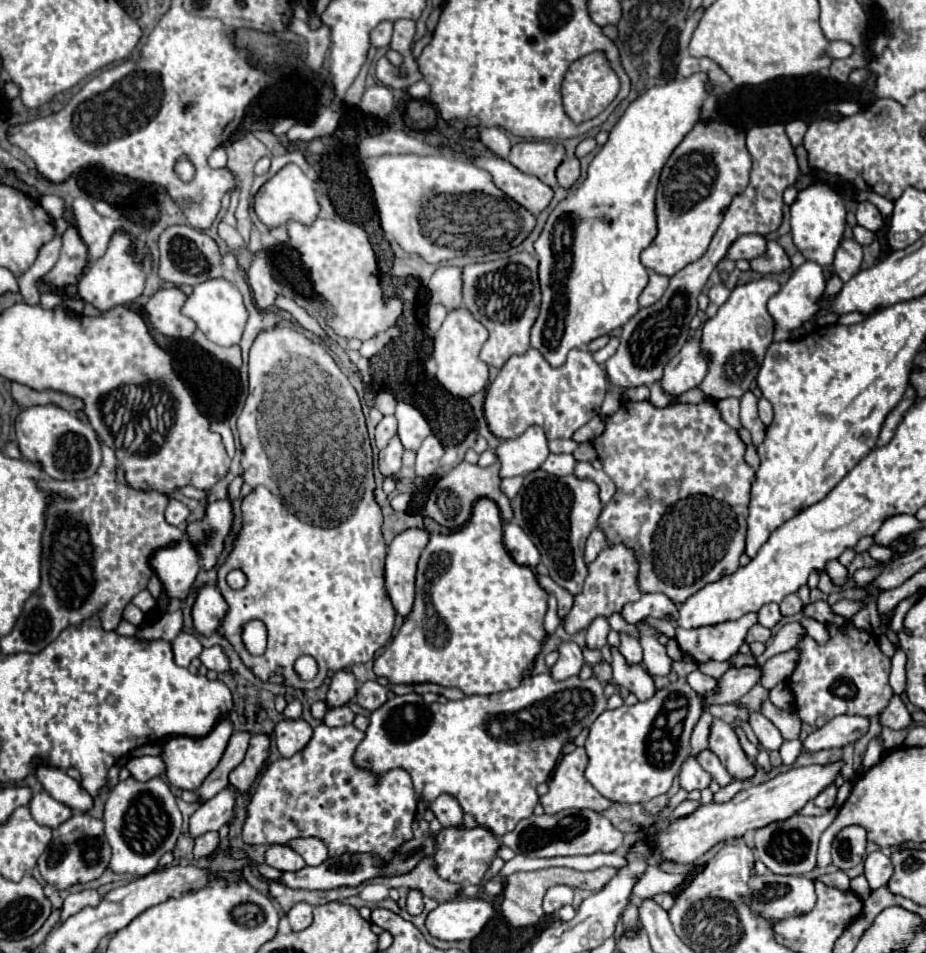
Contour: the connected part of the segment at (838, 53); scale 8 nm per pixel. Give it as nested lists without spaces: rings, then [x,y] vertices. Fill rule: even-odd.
[[[831,42],[825,50],[825,56],[829,56],[831,60],[841,60],[841,58],[849,58],[853,50],[855,48],[849,42]]]

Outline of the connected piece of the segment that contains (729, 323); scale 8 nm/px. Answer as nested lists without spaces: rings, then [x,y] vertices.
[[[767,276],[751,280],[747,284],[739,284],[731,292],[729,300],[719,308],[719,312],[705,322],[701,344],[703,352],[709,354],[709,370],[699,386],[713,400],[729,396],[741,398],[741,394],[749,390],[751,382],[757,378],[765,350],[773,342],[775,332],[775,322],[767,312],[767,300],[777,294],[779,288],[779,282]]]

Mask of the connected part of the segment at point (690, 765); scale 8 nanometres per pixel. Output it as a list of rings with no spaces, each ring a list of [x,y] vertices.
[[[695,758],[685,760],[685,764],[681,768],[681,774],[679,774],[679,780],[681,780],[681,788],[687,790],[687,792],[705,790],[711,784],[709,774],[705,774],[705,770],[701,770],[701,766]]]

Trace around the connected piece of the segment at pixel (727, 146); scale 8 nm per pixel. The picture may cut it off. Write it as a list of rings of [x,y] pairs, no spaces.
[[[697,122],[695,128],[683,138],[683,142],[675,148],[671,158],[667,160],[663,172],[661,172],[661,182],[657,190],[657,222],[659,222],[659,232],[655,240],[641,252],[641,262],[655,270],[657,274],[673,276],[677,270],[685,268],[687,264],[699,260],[717,226],[721,224],[723,212],[729,208],[733,196],[741,194],[747,184],[749,184],[749,172],[751,172],[751,154],[745,148],[745,132],[737,130],[723,122]]]

